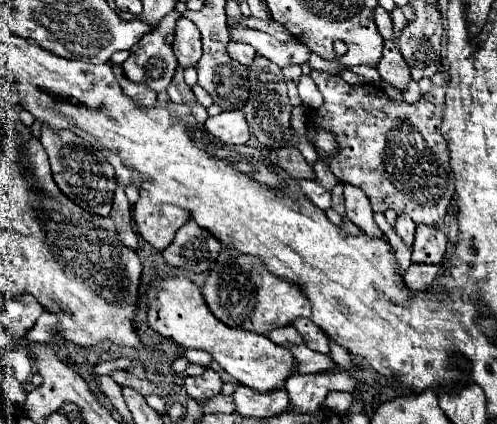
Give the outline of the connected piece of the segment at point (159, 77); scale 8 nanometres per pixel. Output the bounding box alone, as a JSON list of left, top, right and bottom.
[122,31,178,93]

